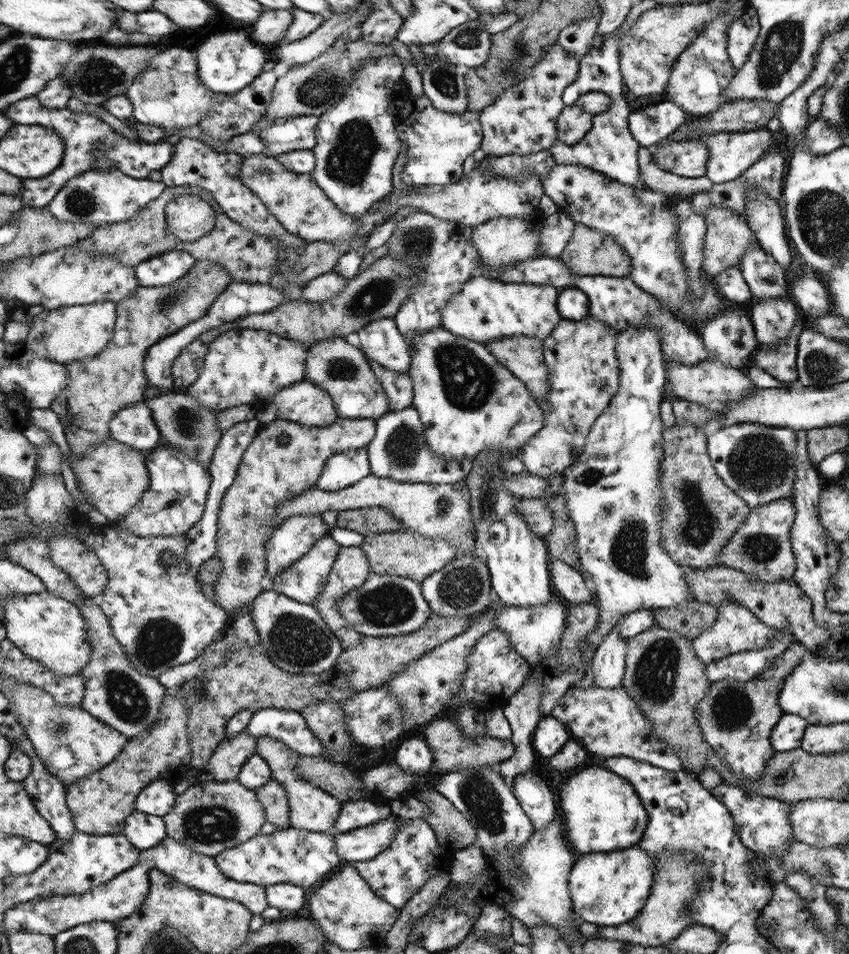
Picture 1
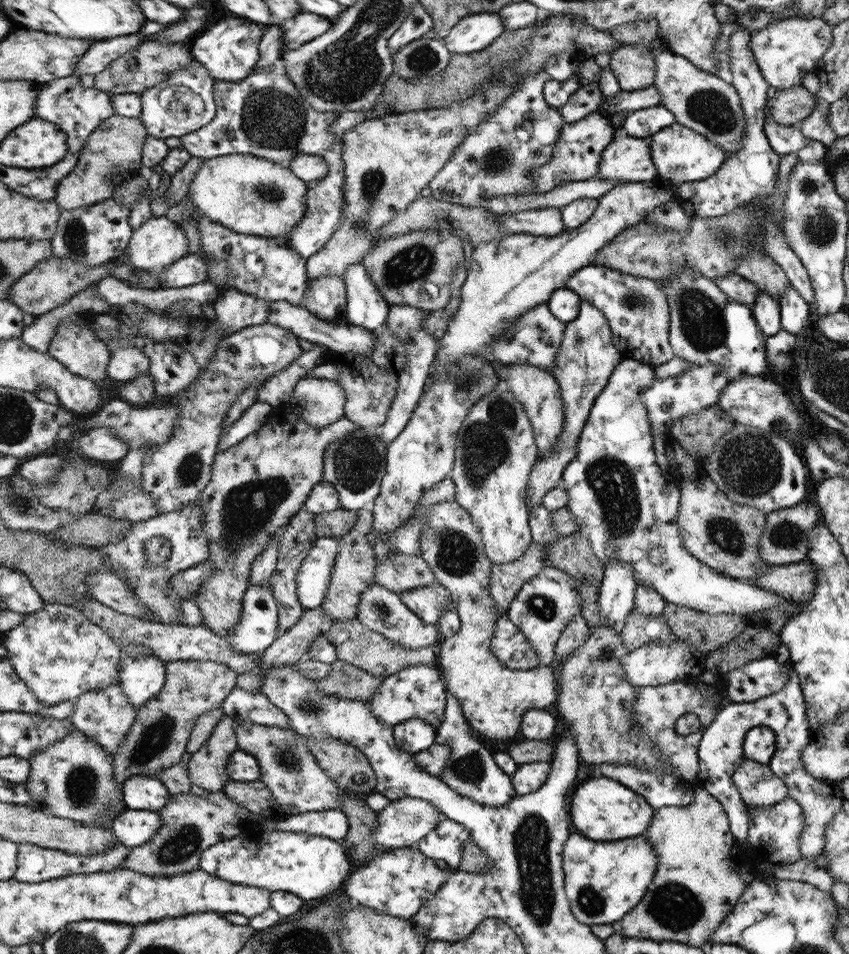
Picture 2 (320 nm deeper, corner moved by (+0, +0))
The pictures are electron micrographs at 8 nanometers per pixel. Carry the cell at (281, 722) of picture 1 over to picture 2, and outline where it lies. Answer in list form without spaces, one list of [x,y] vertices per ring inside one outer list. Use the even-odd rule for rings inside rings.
[[[234,688],[221,704],[226,717],[290,729],[288,717],[260,691]]]

